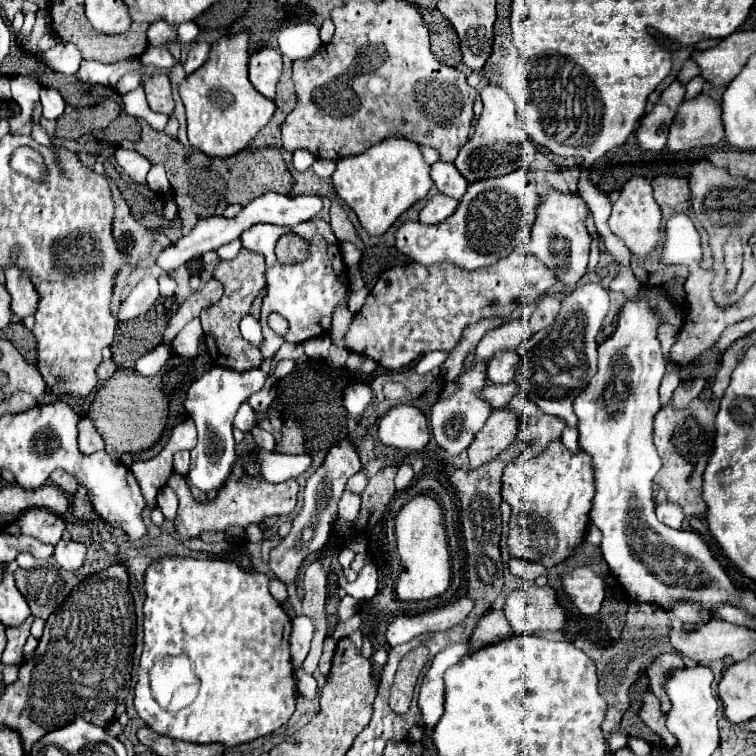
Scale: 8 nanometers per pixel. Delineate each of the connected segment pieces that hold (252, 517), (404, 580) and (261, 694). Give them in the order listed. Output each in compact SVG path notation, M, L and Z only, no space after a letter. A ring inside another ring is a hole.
M241 455L239 461L233 465L233 475L225 481L225 487L217 493L217 499L213 501L199 501L193 497L187 481L183 475L173 473L167 481L167 485L177 493L179 497L179 513L175 519L175 529L185 539L197 539L201 533L209 531L225 531L227 527L249 527L251 523L259 525L265 517L277 517L287 515L297 505L297 493L299 483L297 479L287 479L283 483L269 483L261 475L261 465L257 455Z
M419 495L403 505L395 517L395 541L403 567L395 585L397 599L421 601L445 593L451 583L451 563L447 535L443 527L443 511L439 503L427 495Z
M165 557L155 559L145 571L145 647L139 665L139 681L135 685L135 709L139 717L155 733L189 743L221 743L235 747L269 735L285 725L297 701L297 679L293 673L289 635L291 621L281 609L279 601L269 593L269 577L263 573L249 573L231 561L203 561L193 557ZM163 655L187 655L201 679L199 695L195 703L183 707L177 713L165 711L153 699L149 689L149 671L157 657Z

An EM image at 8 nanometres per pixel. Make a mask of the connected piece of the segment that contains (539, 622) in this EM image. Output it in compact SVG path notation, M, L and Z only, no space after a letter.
M549 585L515 589L507 597L505 617L515 635L559 631L565 625L565 609L557 603L555 591Z

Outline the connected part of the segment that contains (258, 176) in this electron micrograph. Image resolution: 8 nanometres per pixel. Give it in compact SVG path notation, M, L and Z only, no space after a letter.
M141 121L141 139L131 145L121 143L121 147L135 149L145 159L149 159L151 165L157 163L165 165L173 187L175 203L179 205L179 217L185 235L197 225L199 219L221 215L233 203L245 207L255 197L271 191L289 195L291 187L295 185L295 179L277 147L259 147L259 149L247 147L233 157L219 159L219 157L209 157L193 147L185 149L185 145L179 139L173 139L165 133L151 129L147 121Z

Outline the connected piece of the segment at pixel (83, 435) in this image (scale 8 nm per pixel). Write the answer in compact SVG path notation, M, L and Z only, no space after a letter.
M81 417L79 421L79 449L83 455L91 455L103 449L103 439L89 417Z

